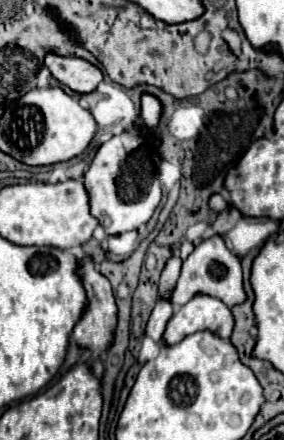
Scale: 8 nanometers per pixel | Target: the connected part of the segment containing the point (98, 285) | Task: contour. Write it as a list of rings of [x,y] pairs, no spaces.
[[[84,257],[82,259],[82,267],[80,267],[80,275],[82,275],[82,281],[84,281],[84,289],[88,293],[88,307],[82,315],[82,319],[76,323],[74,327],[74,341],[80,349],[86,349],[90,351],[92,355],[100,355],[102,351],[106,351],[112,341],[114,341],[114,333],[116,333],[116,325],[118,325],[118,309],[116,309],[116,301],[114,301],[114,293],[112,293],[112,287],[108,283],[108,279],[96,271],[94,263]]]

